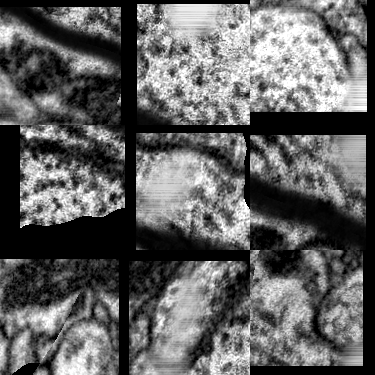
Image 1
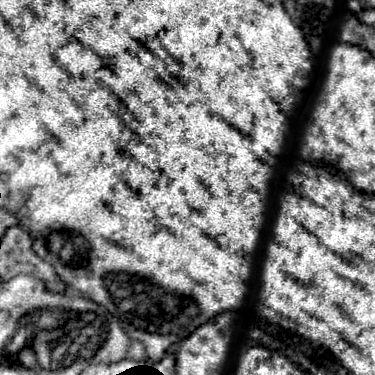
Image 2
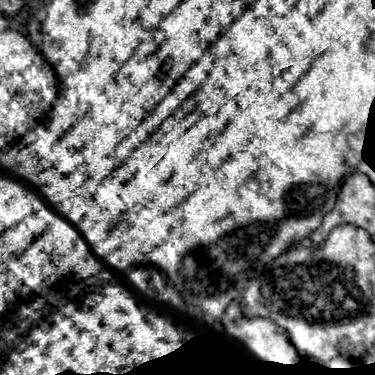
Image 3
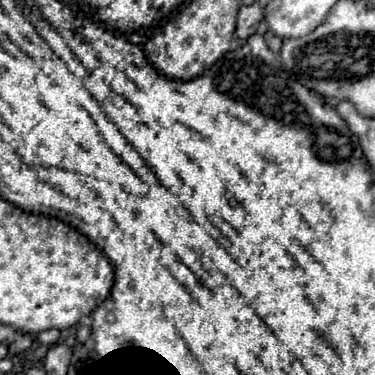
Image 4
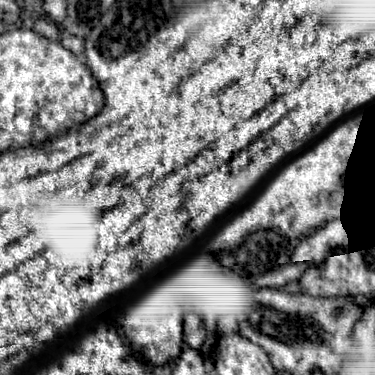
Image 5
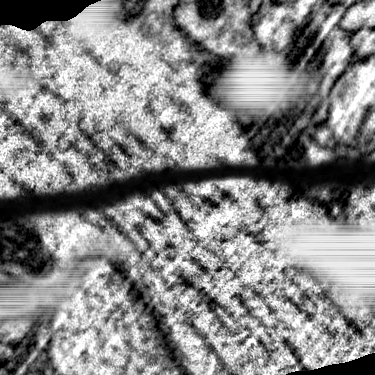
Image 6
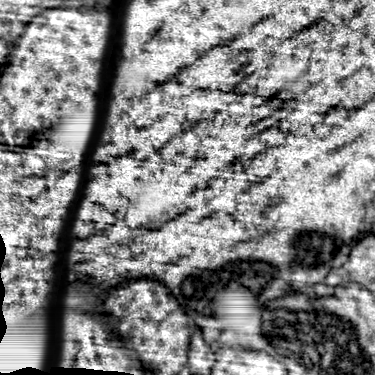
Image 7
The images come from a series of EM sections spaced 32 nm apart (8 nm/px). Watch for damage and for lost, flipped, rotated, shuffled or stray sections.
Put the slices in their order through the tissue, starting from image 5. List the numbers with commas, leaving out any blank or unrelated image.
5, 6, 1, 4, 3, 7, 2

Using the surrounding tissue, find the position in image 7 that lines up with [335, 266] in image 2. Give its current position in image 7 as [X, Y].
[49, 229]

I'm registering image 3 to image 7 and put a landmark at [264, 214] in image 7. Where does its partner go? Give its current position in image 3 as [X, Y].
[254, 177]

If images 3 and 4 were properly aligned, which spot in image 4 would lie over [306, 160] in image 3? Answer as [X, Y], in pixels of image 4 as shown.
[334, 186]

